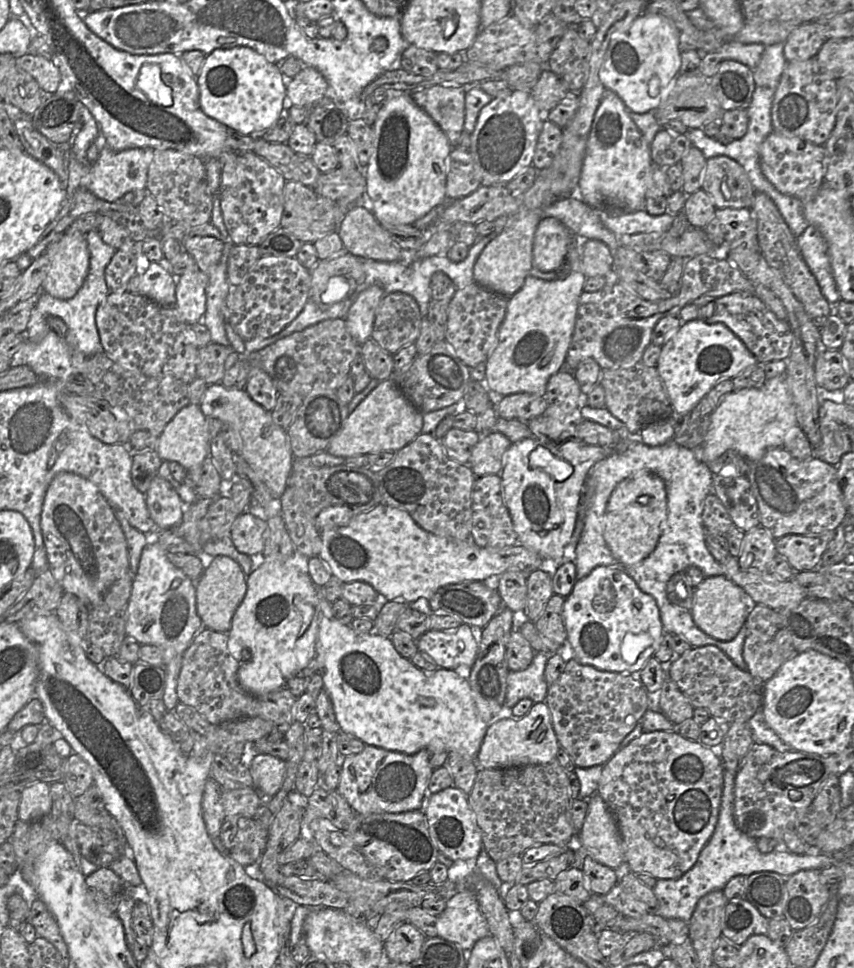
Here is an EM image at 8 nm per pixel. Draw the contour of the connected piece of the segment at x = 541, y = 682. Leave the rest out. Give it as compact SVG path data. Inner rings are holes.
M535 653L532 663L523 671L509 671L505 706L513 708L521 699L529 698L534 703L545 702L548 684L545 668L550 654Z

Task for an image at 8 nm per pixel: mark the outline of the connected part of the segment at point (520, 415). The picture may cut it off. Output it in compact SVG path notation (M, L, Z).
M515 393L506 395L498 405L498 415L505 419L529 421L545 413L547 402L544 396L529 393Z

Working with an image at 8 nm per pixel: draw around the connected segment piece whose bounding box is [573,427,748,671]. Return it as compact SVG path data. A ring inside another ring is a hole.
M626 427L620 428L617 430L618 433L621 436L621 439L623 441L623 443L618 443L615 446L601 446L601 447L614 447L615 451L612 452L610 455L608 455L607 457L605 457L604 459L602 459L601 461L598 461L590 470L588 477L586 479L585 485L584 485L584 489L583 489L583 494L582 494L582 502L581 502L581 510L584 510L584 529L580 535L580 539L576 544L576 547L574 549L574 558L573 561L575 562L576 568L577 568L577 580L583 579L585 578L587 575L590 574L590 572L598 567L598 566L612 566L612 565L620 565L619 562L613 557L610 549L608 548L604 536L603 536L603 516L609 501L609 498L613 492L613 490L615 489L615 487L624 479L633 476L636 473L654 473L656 475L658 475L665 483L665 488L666 488L666 494L667 494L667 519L665 522L665 526L663 528L662 534L659 538L659 541L657 543L657 546L655 548L655 550L646 558L644 559L641 563L634 565L634 566L629 566L629 567L624 567L626 569L626 572L634 579L634 581L636 582L636 584L638 585L638 587L646 594L651 595L657 603L658 609L660 611L660 618L661 618L661 622L664 626L664 630L665 632L668 632L670 634L676 634L678 636L680 636L681 638L685 639L692 647L701 647L701 646L706 646L706 645L713 645L718 647L719 649L721 649L732 661L733 663L741 670L745 671L747 670L747 665L743 659L743 645L744 645L744 640L746 635L748 634L748 629L745 626L745 624L742 626L742 628L740 629L739 633L736 635L736 637L731 640L731 641L721 641L721 640L717 640L714 639L713 637L707 635L706 633L704 633L694 622L693 620L693 616L692 616L692 612L688 609L685 609L683 607L680 607L678 605L674 605L672 604L668 597L667 597L667 583L670 580L670 578L678 573L678 572L685 572L690 566L696 566L698 567L704 574L705 577L712 577L712 576L725 576L726 577L726 573L722 567L722 565L720 563L718 563L713 556L711 555L711 553L709 552L707 546L706 546L706 541L705 541L705 527L703 525L703 521L702 521L702 512L703 512L703 506L704 506L704 501L705 498L707 497L708 494L712 493L712 478L713 478L713 473L711 472L711 470L709 469L708 465L706 463L703 463L701 461L699 461L696 457L695 454L693 452L693 450L682 447L680 445L678 445L674 440L670 440L665 444L659 445L659 446L648 446L645 445L644 443L642 443L639 433L630 433L628 431L628 429Z

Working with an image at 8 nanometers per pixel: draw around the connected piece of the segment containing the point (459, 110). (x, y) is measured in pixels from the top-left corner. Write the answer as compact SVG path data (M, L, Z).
M432 85L411 92L413 101L426 112L456 147L464 130L467 87Z

